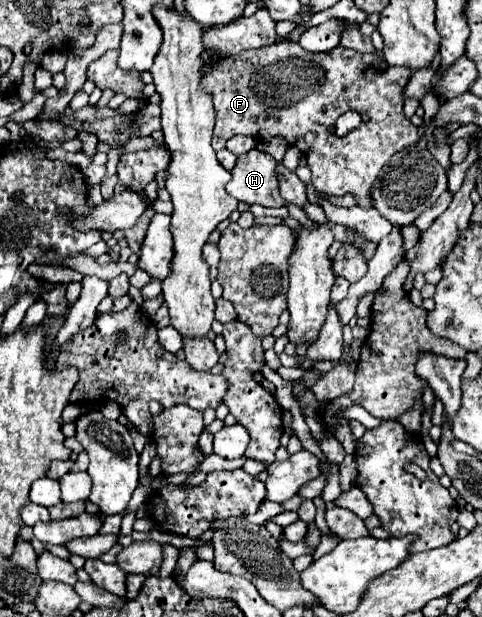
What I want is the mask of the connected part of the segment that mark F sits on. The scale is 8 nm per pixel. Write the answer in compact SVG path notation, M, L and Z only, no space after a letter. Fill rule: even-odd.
M275 42L271 46L241 52L237 56L229 56L217 62L211 72L203 76L200 85L213 96L217 124L213 132L213 148L225 148L225 142L235 134L251 136L255 140L269 140L271 136L285 136L291 146L297 146L305 158L307 166L311 168L311 182L317 192L327 196L345 196L347 192L355 194L359 206L369 208L371 196L369 186L381 172L383 164L399 152L401 148L417 142L417 128L409 118L403 114L403 88L411 78L409 68L387 68L387 70L373 70L371 66L363 64L359 52L351 52L349 48L337 46L331 52L305 52L299 44L293 42ZM347 110L357 110L359 114L369 114L369 124L361 124L357 130L349 132L345 138L339 138L329 132L335 120L345 114Z

